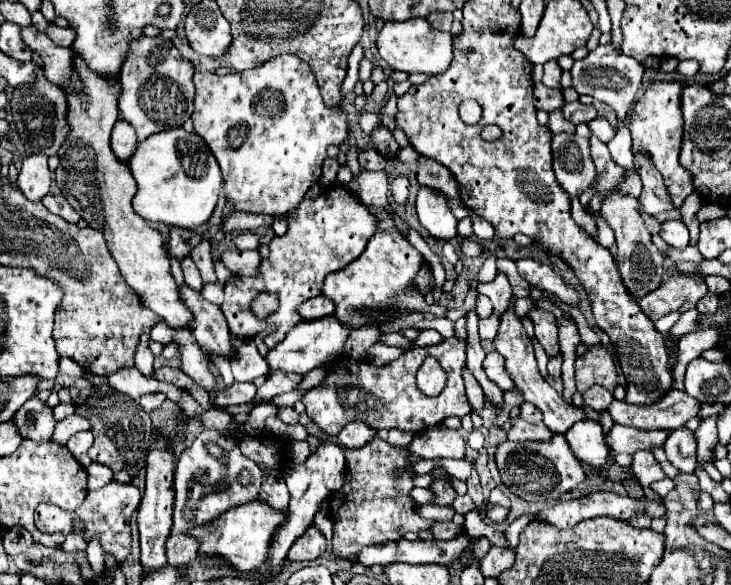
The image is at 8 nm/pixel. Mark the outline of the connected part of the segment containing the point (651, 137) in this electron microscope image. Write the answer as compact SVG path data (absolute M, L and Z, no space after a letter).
M676 81L652 83L642 95L642 99L636 103L632 111L632 119L630 119L630 133L634 141L632 147L648 149L648 153L654 159L656 169L664 175L670 196L675 198L672 200L675 208L680 208L688 195L694 191L690 173L678 163L678 153L680 153L680 143L682 143L682 125L684 125L682 111L680 111L680 91L682 91L682 85Z

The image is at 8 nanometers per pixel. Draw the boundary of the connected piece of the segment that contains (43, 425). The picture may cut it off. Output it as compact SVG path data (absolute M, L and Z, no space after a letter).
M32 397L16 411L12 423L16 423L22 439L46 443L52 439L52 427L56 425L56 419L46 403L42 403L38 397Z

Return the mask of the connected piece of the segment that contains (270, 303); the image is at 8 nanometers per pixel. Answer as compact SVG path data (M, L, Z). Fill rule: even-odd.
M260 293L254 301L252 301L252 311L262 319L266 315L270 315L272 311L276 311L278 307L278 299L270 293Z

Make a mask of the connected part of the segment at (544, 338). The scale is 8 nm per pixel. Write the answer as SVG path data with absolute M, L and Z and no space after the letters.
M534 307L528 317L534 321L534 329L536 329L536 339L542 343L546 355L550 359L560 355L560 347L558 347L558 329L556 329L556 319L550 311L538 309Z

